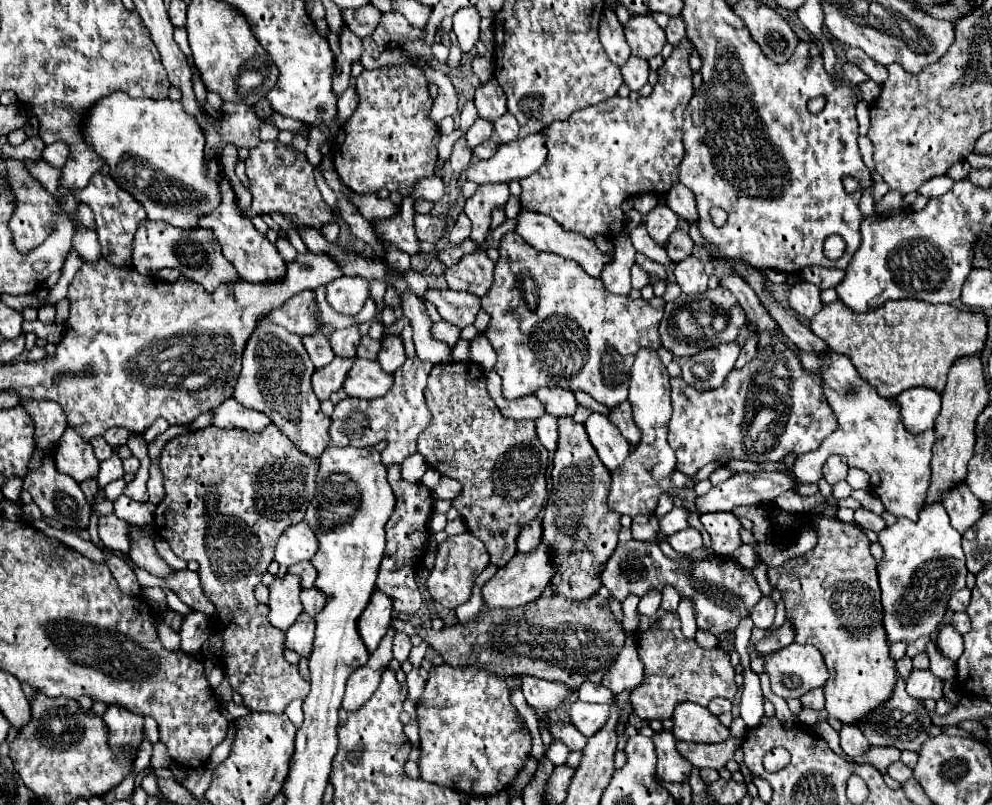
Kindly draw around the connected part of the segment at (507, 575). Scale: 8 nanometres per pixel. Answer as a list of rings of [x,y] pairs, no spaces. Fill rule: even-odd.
[[[539,545],[537,549],[533,549],[531,553],[517,553],[509,565],[501,567],[481,589],[483,595],[483,603],[491,609],[511,609],[511,607],[519,607],[519,605],[527,605],[531,601],[535,601],[543,589],[549,585],[549,579],[553,575],[553,565],[551,565],[551,553],[549,549],[545,549],[545,545]]]

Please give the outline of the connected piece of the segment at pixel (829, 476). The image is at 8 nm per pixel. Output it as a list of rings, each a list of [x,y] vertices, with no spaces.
[[[831,455],[823,465],[823,477],[829,485],[835,485],[847,477],[847,459],[843,455]]]

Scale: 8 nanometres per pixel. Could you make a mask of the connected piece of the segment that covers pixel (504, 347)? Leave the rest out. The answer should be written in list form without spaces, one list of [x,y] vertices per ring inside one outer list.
[[[517,233],[503,235],[493,285],[481,299],[483,309],[491,317],[485,335],[497,353],[497,363],[493,369],[503,379],[503,395],[507,399],[519,399],[533,395],[541,387],[565,385],[571,391],[589,393],[595,401],[607,407],[617,407],[627,399],[629,373],[637,351],[643,347],[655,349],[655,335],[657,349],[661,347],[657,329],[663,317],[665,301],[663,297],[653,297],[653,301],[635,301],[625,295],[613,295],[603,287],[601,279],[589,277],[575,261],[537,251]]]

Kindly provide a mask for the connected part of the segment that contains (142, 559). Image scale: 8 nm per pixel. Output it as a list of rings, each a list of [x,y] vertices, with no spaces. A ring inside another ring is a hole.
[[[133,527],[133,545],[131,545],[131,559],[137,567],[149,571],[155,577],[171,577],[173,569],[159,557],[157,549],[153,547],[153,539],[149,533],[141,531],[141,527]]]

